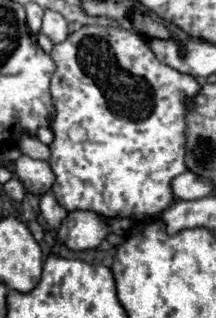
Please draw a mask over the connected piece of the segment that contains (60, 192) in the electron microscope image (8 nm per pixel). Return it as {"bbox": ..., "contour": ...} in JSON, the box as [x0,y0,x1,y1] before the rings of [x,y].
{"bbox":[50,25,200,219],"contour":[[[86,25],[78,31],[74,31],[72,35],[68,35],[68,39],[64,43],[54,45],[52,59],[56,63],[56,71],[50,81],[50,95],[52,95],[52,105],[54,105],[54,113],[50,117],[50,131],[54,133],[54,141],[50,143],[50,153],[52,153],[50,167],[56,175],[56,181],[52,185],[52,193],[54,193],[56,201],[66,211],[88,209],[88,211],[94,211],[94,213],[100,213],[106,217],[118,215],[118,217],[146,219],[146,217],[160,215],[160,211],[164,211],[168,205],[174,203],[170,181],[176,175],[186,171],[186,167],[184,167],[184,127],[186,127],[184,113],[186,113],[186,97],[192,99],[200,91],[200,85],[196,83],[196,79],[192,75],[184,75],[184,73],[160,63],[140,35],[126,31],[122,27],[112,29],[112,27],[100,27],[100,25]]]}

